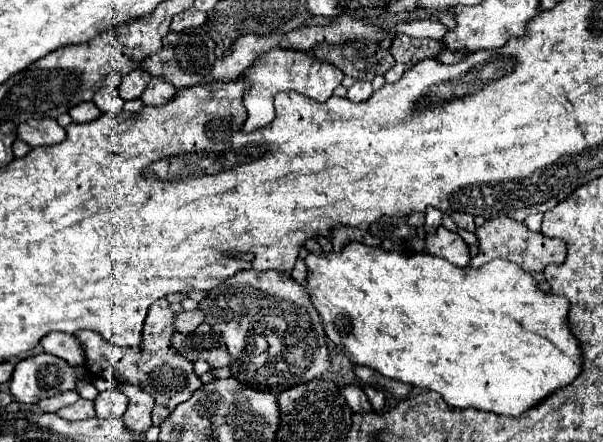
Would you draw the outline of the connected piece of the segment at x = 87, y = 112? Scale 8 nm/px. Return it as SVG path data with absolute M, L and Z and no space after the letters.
M81 103L77 107L73 107L73 111L69 111L73 123L89 123L93 119L97 119L101 115L101 111L97 111L97 107L93 107L93 103Z

